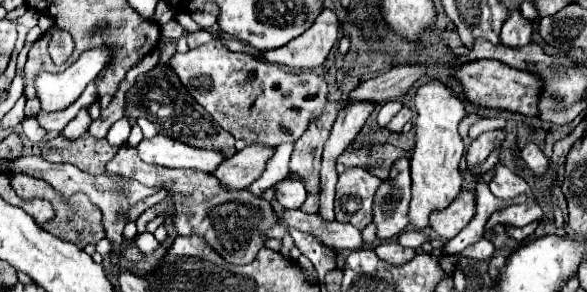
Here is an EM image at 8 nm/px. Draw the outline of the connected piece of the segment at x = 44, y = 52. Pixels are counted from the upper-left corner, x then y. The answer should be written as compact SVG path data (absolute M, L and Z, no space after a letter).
M42 36L40 40L34 42L34 46L30 48L30 54L28 54L28 62L24 66L24 72L26 72L26 88L24 88L24 96L30 98L30 84L32 84L32 76L42 72L42 70L52 70L54 62L50 60L50 54L48 54L48 36Z

